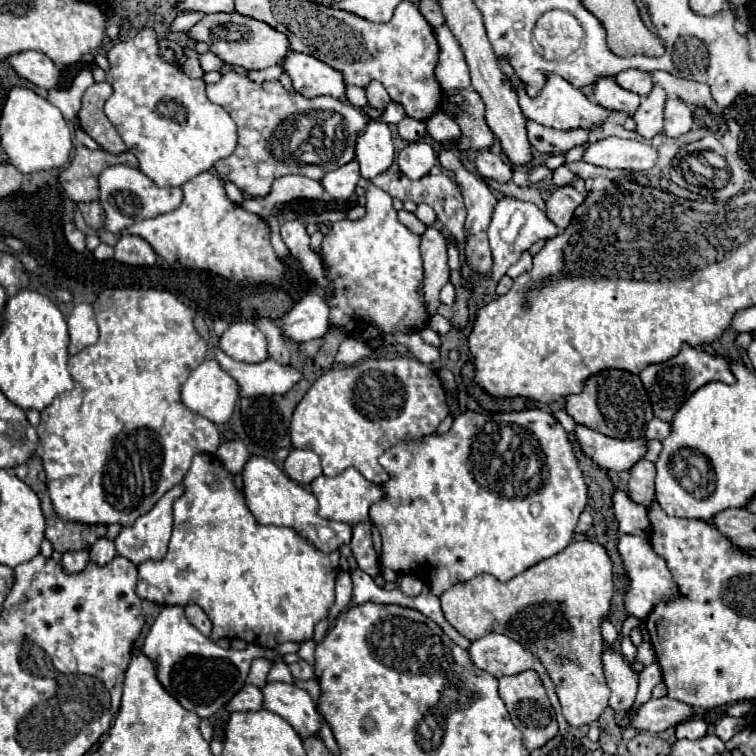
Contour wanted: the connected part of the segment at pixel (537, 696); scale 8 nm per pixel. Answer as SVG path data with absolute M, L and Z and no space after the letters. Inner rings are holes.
M528 669L528 671L522 671L522 673L512 675L512 677L502 677L500 679L500 697L508 707L512 723L522 731L524 743L526 743L526 747L530 751L534 751L538 747L544 747L552 737L558 735L556 713L554 713L554 709L550 705L550 699L546 695L544 685L542 685L536 671Z

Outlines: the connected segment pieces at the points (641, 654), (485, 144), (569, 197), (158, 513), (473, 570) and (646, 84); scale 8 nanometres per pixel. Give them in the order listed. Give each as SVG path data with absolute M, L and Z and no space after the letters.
M640 645L638 647L638 661L642 663L642 665L652 665L652 663L656 663L656 655L652 653L652 645Z
M464 89L462 95L466 95L466 111L458 115L456 123L462 129L462 141L460 149L474 147L474 149L488 149L494 143L494 133L486 125L484 117L484 101L474 89Z
M564 185L552 191L546 199L546 215L560 227L566 229L572 221L574 209L584 201L584 195L578 193L572 185Z
M182 483L174 485L146 515L138 517L134 525L124 527L120 531L120 535L114 539L118 555L130 559L134 565L140 565L140 563L144 563L148 559L162 559L166 555L166 551L168 551L168 541L170 541L170 531L172 531L172 503L182 493L184 493L184 485Z
M542 409L488 415L466 411L454 419L450 431L420 439L408 437L384 451L378 463L390 475L380 487L382 499L370 505L370 521L382 535L380 565L400 575L414 573L426 579L436 597L480 573L494 575L504 583L564 551L574 539L578 515L588 499L588 489L566 431L552 413Z
M626 69L622 73L618 73L614 77L614 81L626 89L626 91L632 91L632 93L638 93L642 97L646 97L650 91L652 91L652 79L650 79L650 73L648 71L638 71L638 69Z

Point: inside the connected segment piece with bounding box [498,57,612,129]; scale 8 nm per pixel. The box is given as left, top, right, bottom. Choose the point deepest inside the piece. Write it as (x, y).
(559, 105)

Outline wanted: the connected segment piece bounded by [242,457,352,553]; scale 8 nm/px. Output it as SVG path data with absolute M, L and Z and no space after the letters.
M250 457L250 461L242 469L244 477L244 497L250 513L258 519L262 525L278 525L278 527L292 527L298 535L302 535L306 541L310 541L316 549L330 553L340 549L342 545L348 545L352 539L352 527L348 523L336 523L336 537L332 541L324 543L316 535L318 525L332 525L328 519L322 519L316 515L318 501L314 495L306 489L302 489L296 481L292 481L282 469L278 469L272 461L264 457Z

